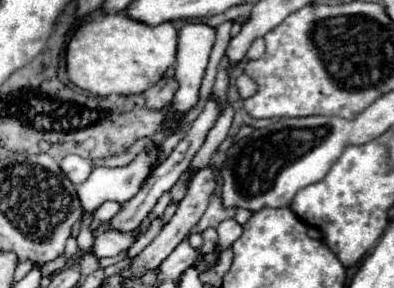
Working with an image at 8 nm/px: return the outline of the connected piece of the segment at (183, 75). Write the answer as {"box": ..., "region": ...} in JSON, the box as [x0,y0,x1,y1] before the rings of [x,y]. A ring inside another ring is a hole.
{"box":[163,22,217,136],"region":[[[189,22],[185,24],[181,30],[179,30],[179,44],[177,44],[177,66],[175,66],[175,80],[177,80],[177,90],[173,94],[173,100],[171,104],[167,106],[167,118],[163,120],[163,132],[169,136],[173,134],[181,120],[187,116],[187,112],[191,108],[195,108],[197,100],[199,100],[199,88],[201,88],[201,80],[205,76],[205,68],[207,68],[207,62],[209,62],[209,54],[211,54],[211,48],[215,44],[215,36],[217,36],[217,30],[211,28],[209,24],[205,22]]]}

